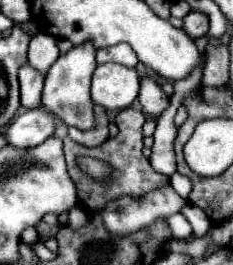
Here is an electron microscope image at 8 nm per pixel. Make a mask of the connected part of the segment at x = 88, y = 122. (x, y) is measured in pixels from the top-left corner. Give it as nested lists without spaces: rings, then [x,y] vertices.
[[[82,43],[70,49],[66,55],[60,55],[54,65],[46,73],[44,89],[42,89],[42,105],[58,117],[68,127],[76,127],[88,131],[94,127],[94,103],[90,99],[90,79],[96,69],[96,49],[90,43]]]

